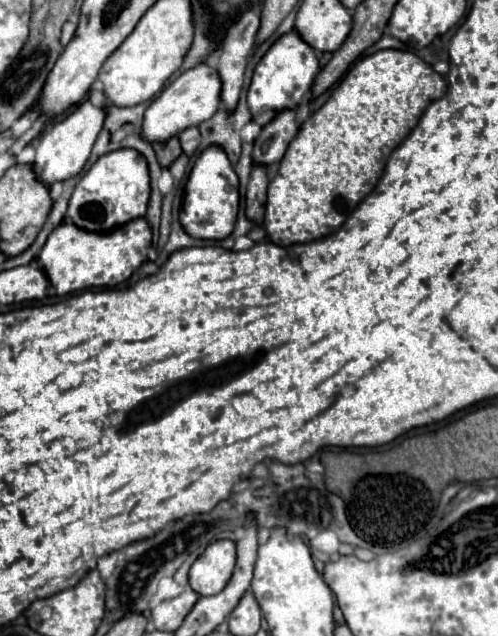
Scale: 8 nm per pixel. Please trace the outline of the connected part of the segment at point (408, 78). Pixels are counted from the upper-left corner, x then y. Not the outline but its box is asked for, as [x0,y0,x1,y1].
[263,49,445,247]

